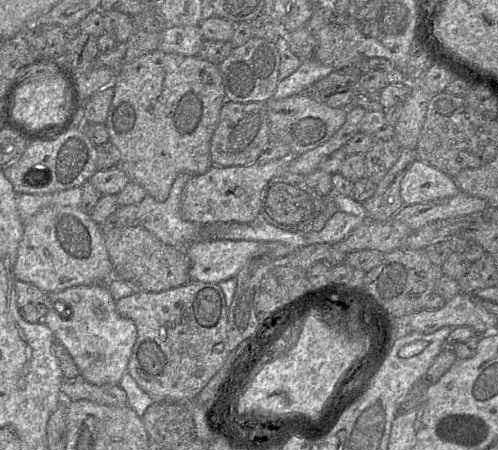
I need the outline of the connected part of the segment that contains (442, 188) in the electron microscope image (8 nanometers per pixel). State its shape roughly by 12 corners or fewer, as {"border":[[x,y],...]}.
{"border":[[418,157],[405,170],[405,205],[449,198],[453,177]]}

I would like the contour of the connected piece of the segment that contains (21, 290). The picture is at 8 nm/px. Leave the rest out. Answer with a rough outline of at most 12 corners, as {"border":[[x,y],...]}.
{"border":[[15,281],[16,300],[29,323],[43,322],[47,293]]}

